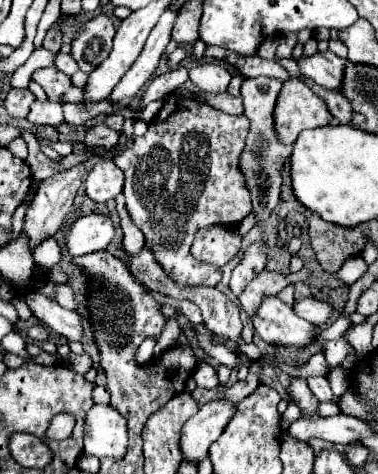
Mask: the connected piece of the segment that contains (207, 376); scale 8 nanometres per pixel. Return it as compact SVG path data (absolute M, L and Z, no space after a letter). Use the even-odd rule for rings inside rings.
M200 364L194 372L194 380L200 388L216 388L220 384L216 368L212 368L210 364Z

